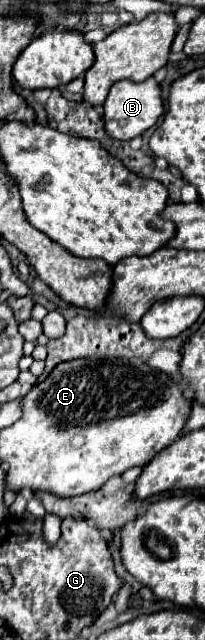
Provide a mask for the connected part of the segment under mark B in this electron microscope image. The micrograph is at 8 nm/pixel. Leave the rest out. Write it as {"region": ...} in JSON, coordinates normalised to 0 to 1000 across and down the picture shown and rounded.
{"region":[[[741,120],[693,130],[576,127],[546,133],[546,139],[517,152],[517,161],[507,161],[507,198],[546,217],[634,220],[673,211],[693,211],[712,202],[732,202],[771,189],[790,173],[800,173],[800,167],[790,167],[780,133]]]}

